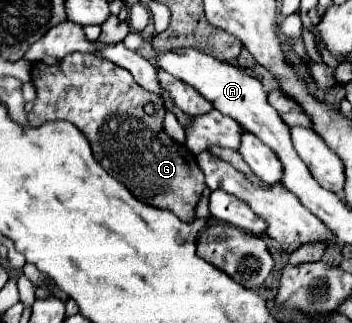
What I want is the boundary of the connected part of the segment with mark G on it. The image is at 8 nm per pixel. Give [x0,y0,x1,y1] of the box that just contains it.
[28,53,206,223]

